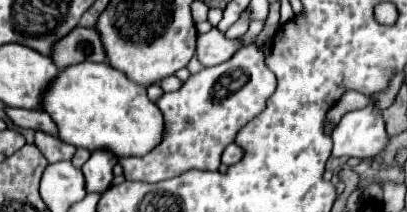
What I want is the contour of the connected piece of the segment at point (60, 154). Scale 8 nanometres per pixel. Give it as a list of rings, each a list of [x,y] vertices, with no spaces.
[[[37,131],[35,133],[35,145],[39,147],[39,151],[45,155],[45,159],[49,163],[57,163],[57,161],[71,161],[75,155],[75,147],[63,143],[57,137],[49,137],[47,133]]]

